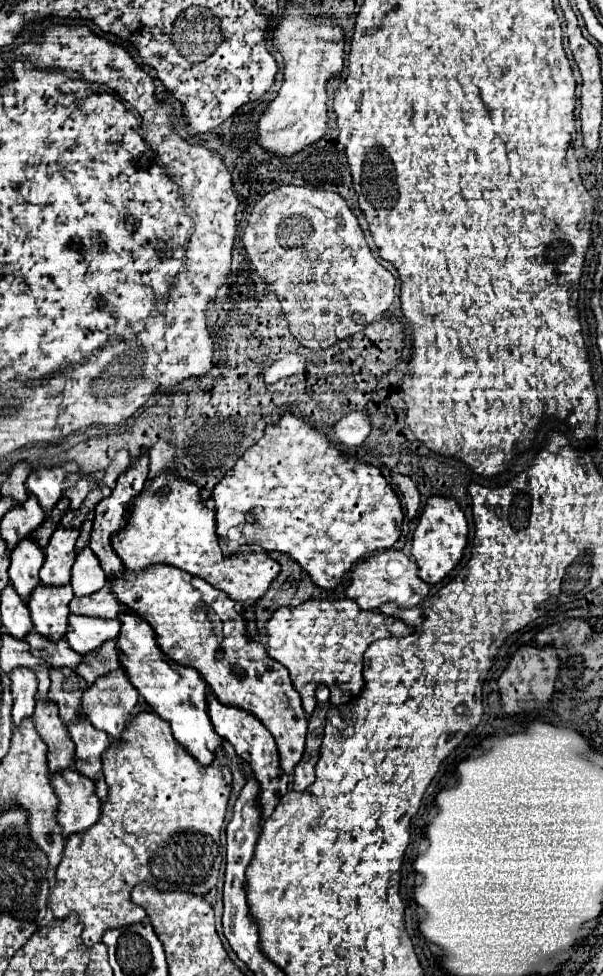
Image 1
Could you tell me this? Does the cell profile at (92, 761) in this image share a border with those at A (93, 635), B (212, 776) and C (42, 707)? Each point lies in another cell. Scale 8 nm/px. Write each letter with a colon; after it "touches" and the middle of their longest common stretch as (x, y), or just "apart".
A: apart
B: touches (103, 773)
C: touches (73, 744)

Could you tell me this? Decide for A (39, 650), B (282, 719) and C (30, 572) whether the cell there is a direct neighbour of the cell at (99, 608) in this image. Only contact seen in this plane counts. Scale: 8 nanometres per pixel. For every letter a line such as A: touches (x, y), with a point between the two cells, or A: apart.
A: apart
B: touches (116, 596)
C: apart

